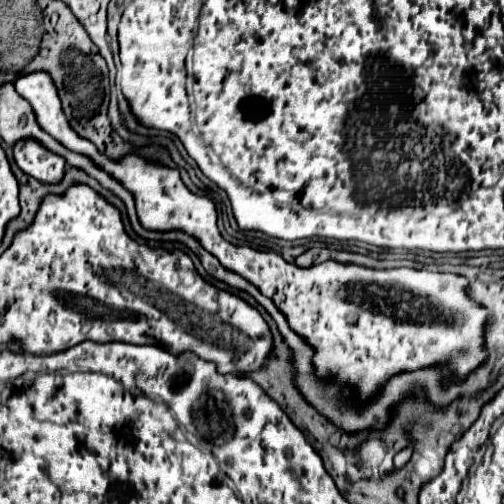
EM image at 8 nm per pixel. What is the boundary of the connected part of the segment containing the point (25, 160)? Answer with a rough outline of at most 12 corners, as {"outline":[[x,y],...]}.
{"outline":[[19,141],[19,169],[47,185],[63,179],[65,161],[37,141]]}

